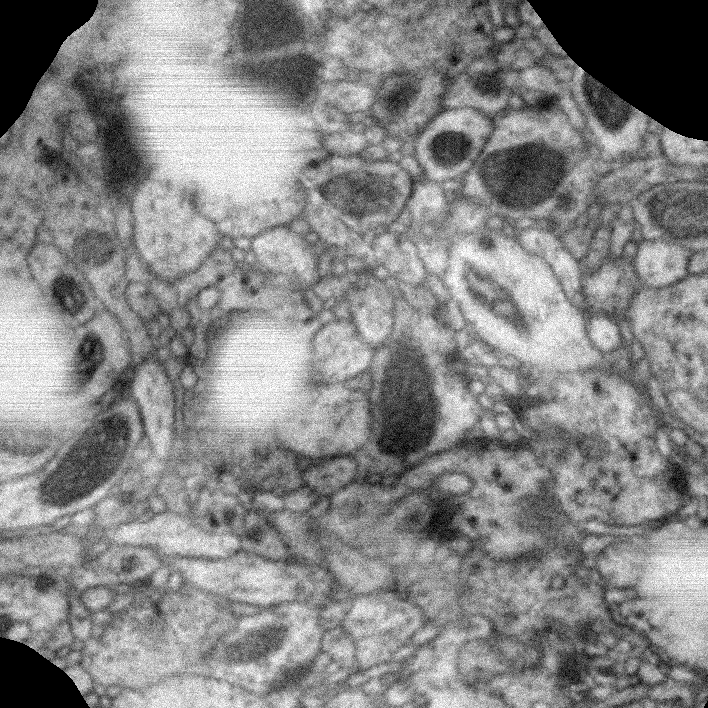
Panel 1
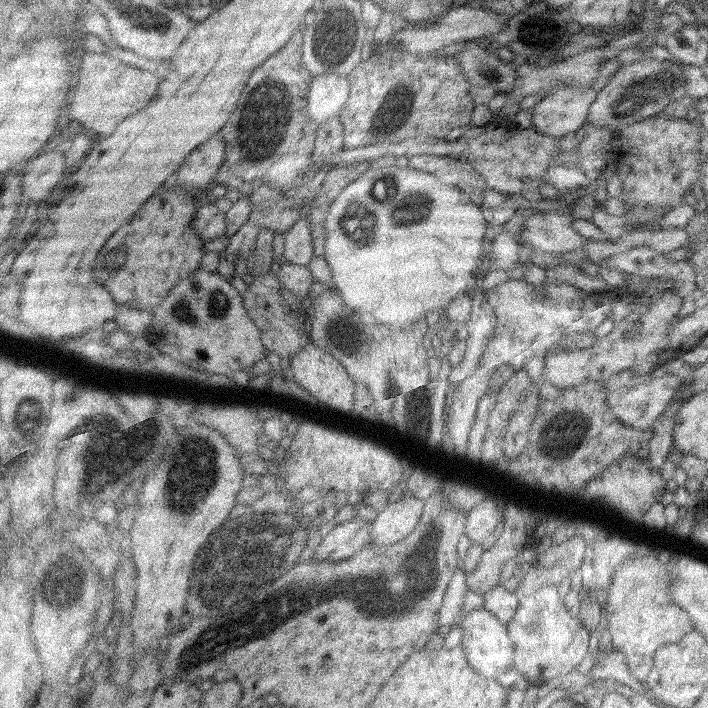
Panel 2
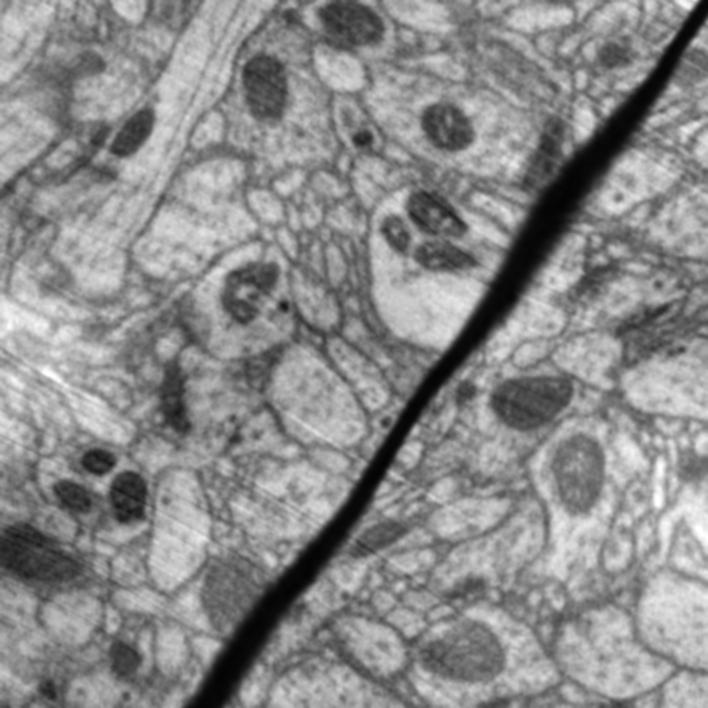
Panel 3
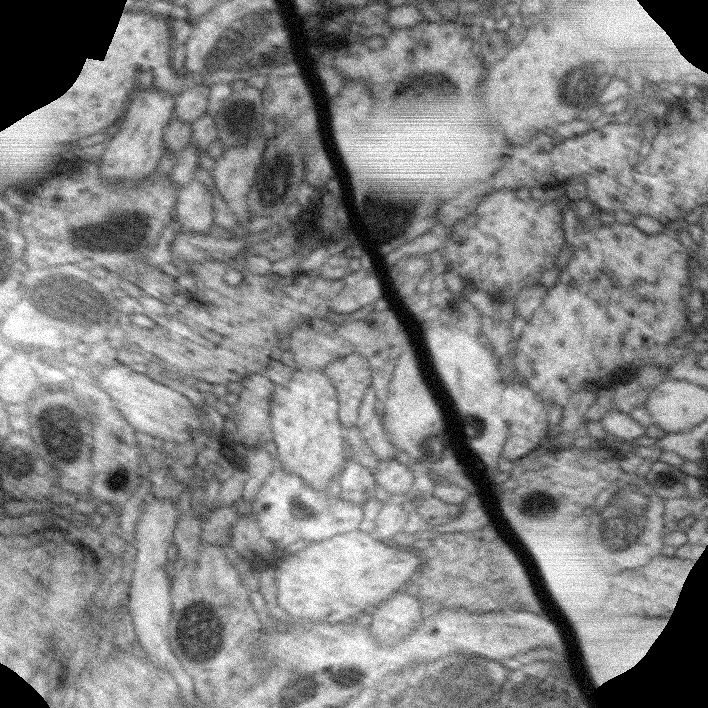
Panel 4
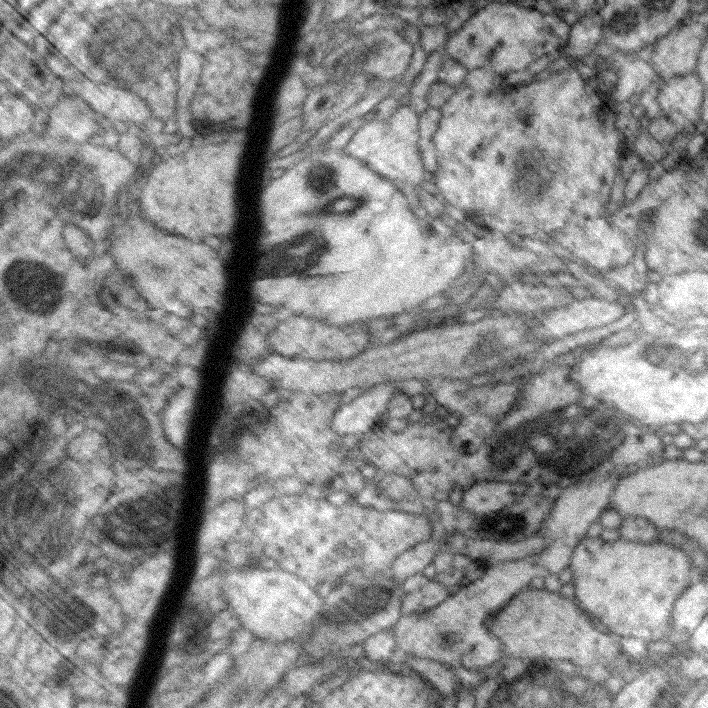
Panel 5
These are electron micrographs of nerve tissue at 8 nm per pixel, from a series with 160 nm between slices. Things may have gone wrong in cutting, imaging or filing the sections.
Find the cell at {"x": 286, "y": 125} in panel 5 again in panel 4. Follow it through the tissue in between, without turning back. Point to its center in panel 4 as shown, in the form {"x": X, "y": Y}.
{"x": 437, "y": 511}

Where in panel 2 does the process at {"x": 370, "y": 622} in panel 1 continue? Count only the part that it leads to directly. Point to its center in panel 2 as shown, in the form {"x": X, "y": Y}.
{"x": 488, "y": 518}

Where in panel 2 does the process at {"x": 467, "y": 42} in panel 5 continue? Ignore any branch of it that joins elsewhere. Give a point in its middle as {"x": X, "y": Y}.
{"x": 566, "y": 111}

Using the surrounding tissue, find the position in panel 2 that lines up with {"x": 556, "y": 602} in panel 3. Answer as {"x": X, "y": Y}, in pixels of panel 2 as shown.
{"x": 585, "y": 555}

